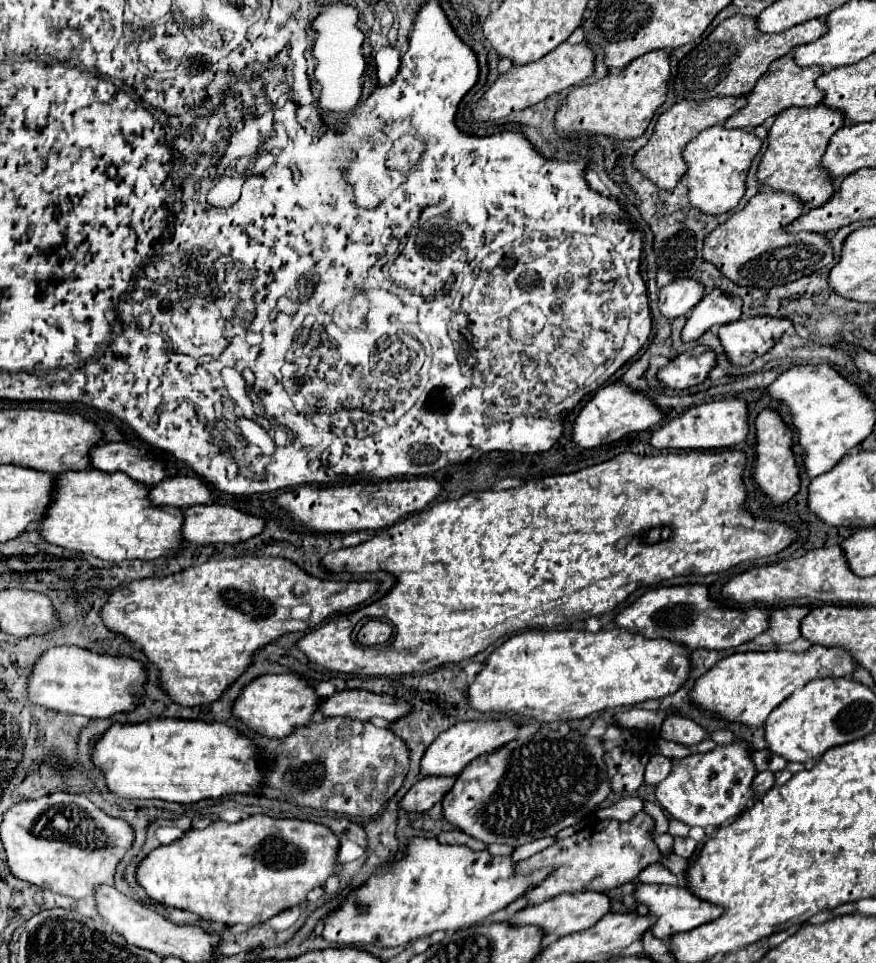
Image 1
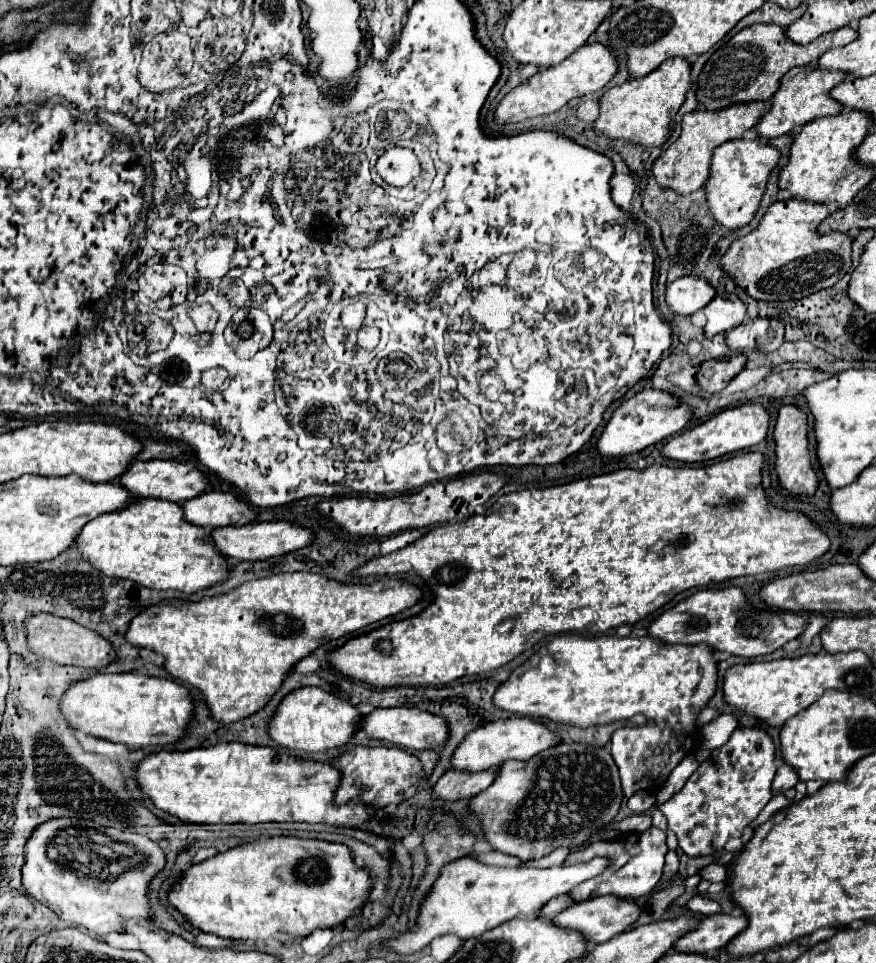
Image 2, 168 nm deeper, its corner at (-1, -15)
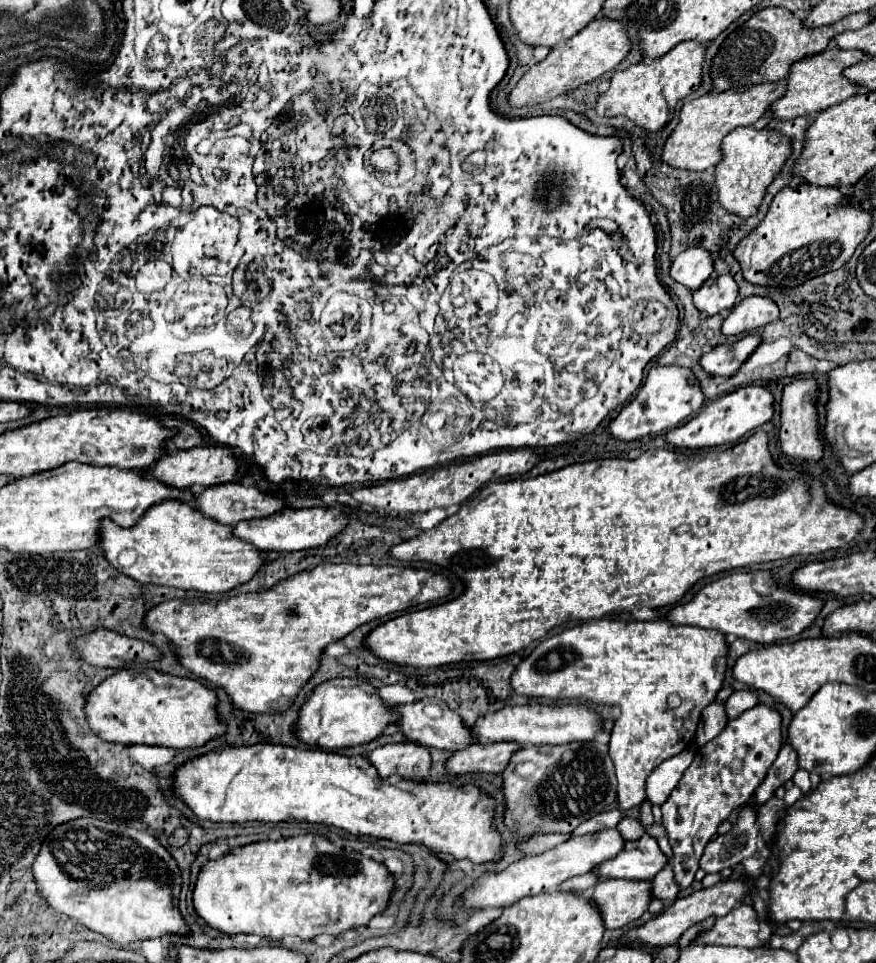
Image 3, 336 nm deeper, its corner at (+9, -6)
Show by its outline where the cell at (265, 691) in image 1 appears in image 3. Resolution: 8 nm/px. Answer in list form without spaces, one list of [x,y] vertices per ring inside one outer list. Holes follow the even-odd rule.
[[[331,679],[319,683],[307,695],[295,721],[295,737],[307,745],[333,751],[367,743],[381,735],[381,731],[391,723],[395,723],[395,715],[389,705],[377,697],[373,685],[359,679]]]

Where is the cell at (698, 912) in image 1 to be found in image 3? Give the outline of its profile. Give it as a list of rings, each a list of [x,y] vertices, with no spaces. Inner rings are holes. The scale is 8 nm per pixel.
[[[737,905],[727,915],[719,917],[715,925],[697,935],[699,943],[709,945],[741,945],[741,947],[761,947],[763,941],[757,939],[759,923],[755,909],[751,905]]]

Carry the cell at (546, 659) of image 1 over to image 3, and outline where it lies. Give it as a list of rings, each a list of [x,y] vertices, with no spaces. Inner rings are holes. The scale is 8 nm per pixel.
[[[597,619],[597,621],[587,621],[575,627],[565,629],[563,633],[557,633],[545,641],[541,641],[533,653],[529,657],[525,657],[517,669],[511,675],[511,687],[517,695],[525,695],[525,697],[543,697],[555,703],[561,701],[581,701],[581,703],[591,703],[591,705],[609,705],[609,707],[617,707],[619,705],[620,715],[616,718],[613,731],[611,731],[611,741],[609,741],[609,755],[615,763],[615,773],[617,773],[617,801],[621,809],[631,809],[637,807],[639,803],[645,801],[645,781],[649,777],[649,773],[665,759],[681,753],[683,749],[689,747],[691,739],[695,737],[695,729],[699,725],[701,719],[701,711],[715,701],[717,691],[721,689],[723,677],[725,677],[725,661],[727,659],[727,643],[725,643],[725,635],[721,635],[719,631],[709,631],[709,629],[697,629],[697,627],[673,627],[669,625],[665,619],[659,621],[611,621],[611,619]]]

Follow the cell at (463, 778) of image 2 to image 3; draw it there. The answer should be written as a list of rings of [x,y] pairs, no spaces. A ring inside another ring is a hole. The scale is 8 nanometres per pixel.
[[[493,743],[489,747],[469,745],[461,751],[455,751],[445,769],[453,775],[479,775],[479,773],[501,773],[509,763],[513,751],[517,751],[515,743]]]

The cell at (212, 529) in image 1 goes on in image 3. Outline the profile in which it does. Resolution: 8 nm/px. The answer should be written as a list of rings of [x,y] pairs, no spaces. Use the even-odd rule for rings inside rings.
[[[285,507],[283,511],[277,511],[269,517],[263,519],[249,519],[249,521],[241,521],[233,527],[233,535],[241,541],[251,543],[255,549],[269,553],[269,555],[279,555],[279,553],[287,553],[287,551],[297,551],[297,549],[309,549],[321,543],[327,543],[333,535],[337,535],[343,527],[345,527],[347,519],[341,511],[337,509],[321,509],[321,507],[313,507],[313,509],[291,509]]]

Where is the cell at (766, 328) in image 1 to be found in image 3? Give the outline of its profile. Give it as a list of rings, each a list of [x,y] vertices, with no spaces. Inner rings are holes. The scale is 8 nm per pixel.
[[[749,297],[731,309],[729,317],[723,321],[723,335],[751,333],[775,319],[779,319],[779,309],[769,297]]]

